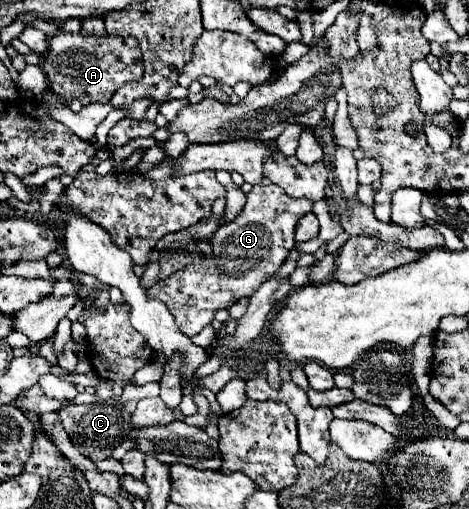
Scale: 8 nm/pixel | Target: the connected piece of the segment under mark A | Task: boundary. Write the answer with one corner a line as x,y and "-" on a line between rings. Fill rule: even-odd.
59,33
49,41
43,71
49,79
49,91
65,99
65,103
75,97
81,99
83,105
109,103
111,95
119,87
143,77
143,59
139,43
133,37
87,37
81,33

